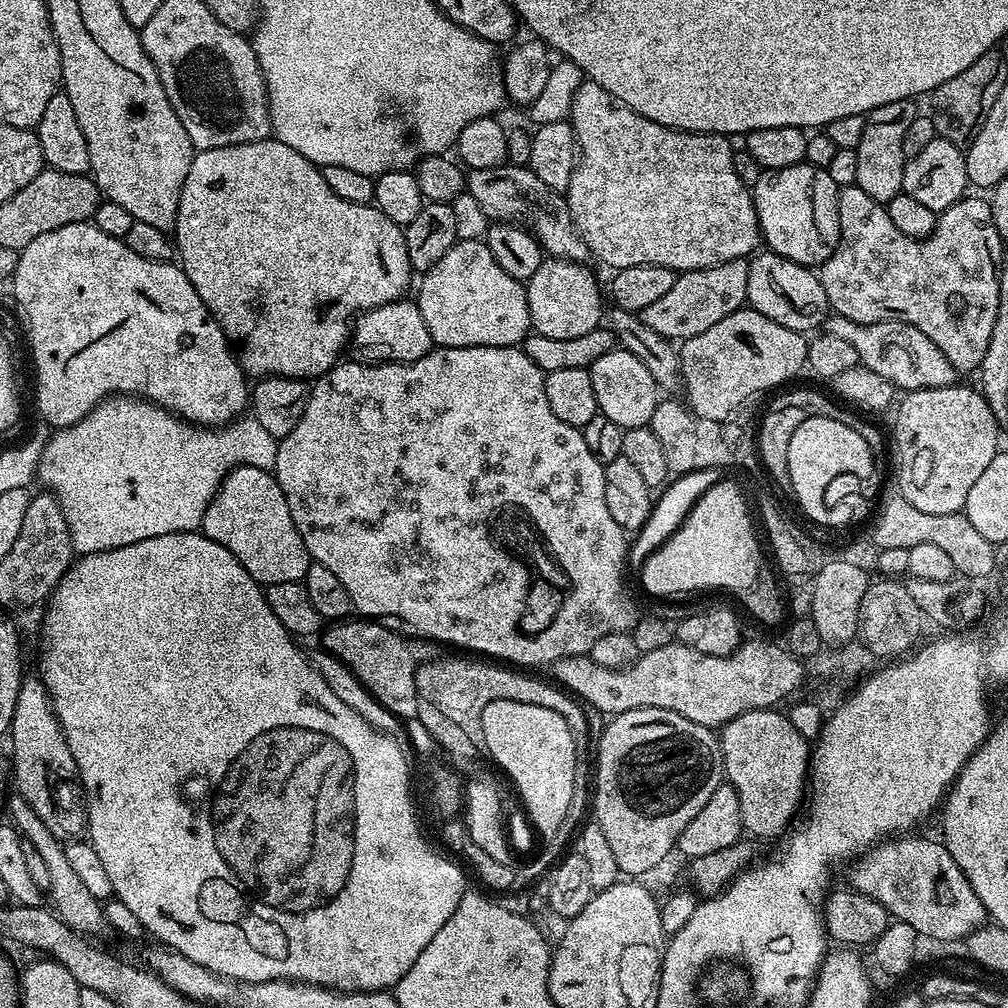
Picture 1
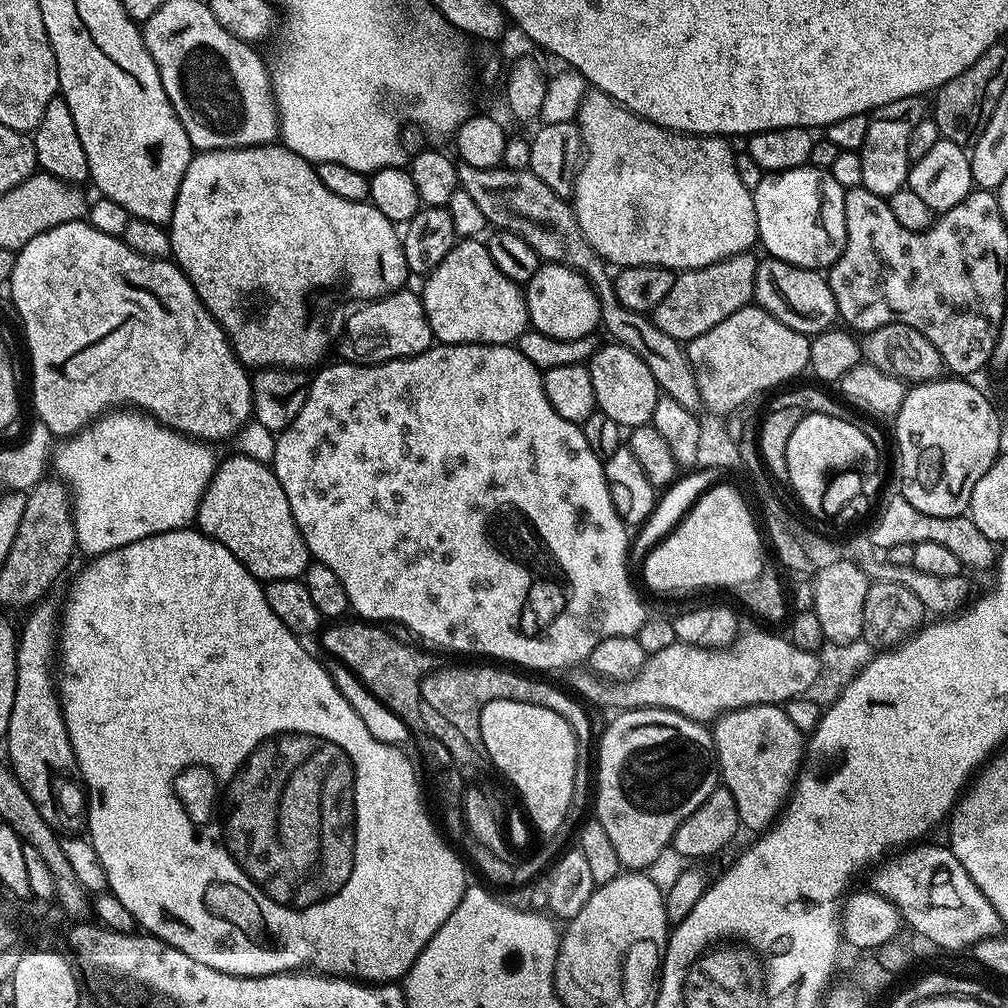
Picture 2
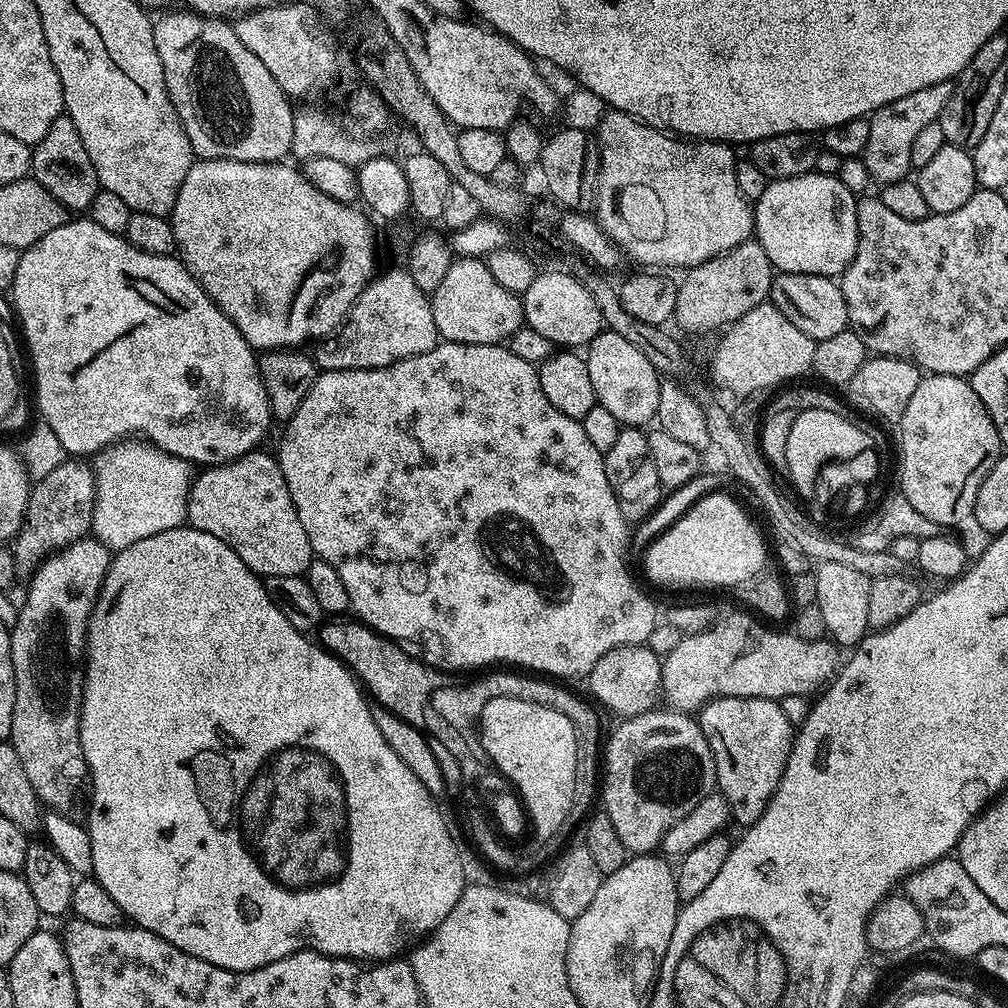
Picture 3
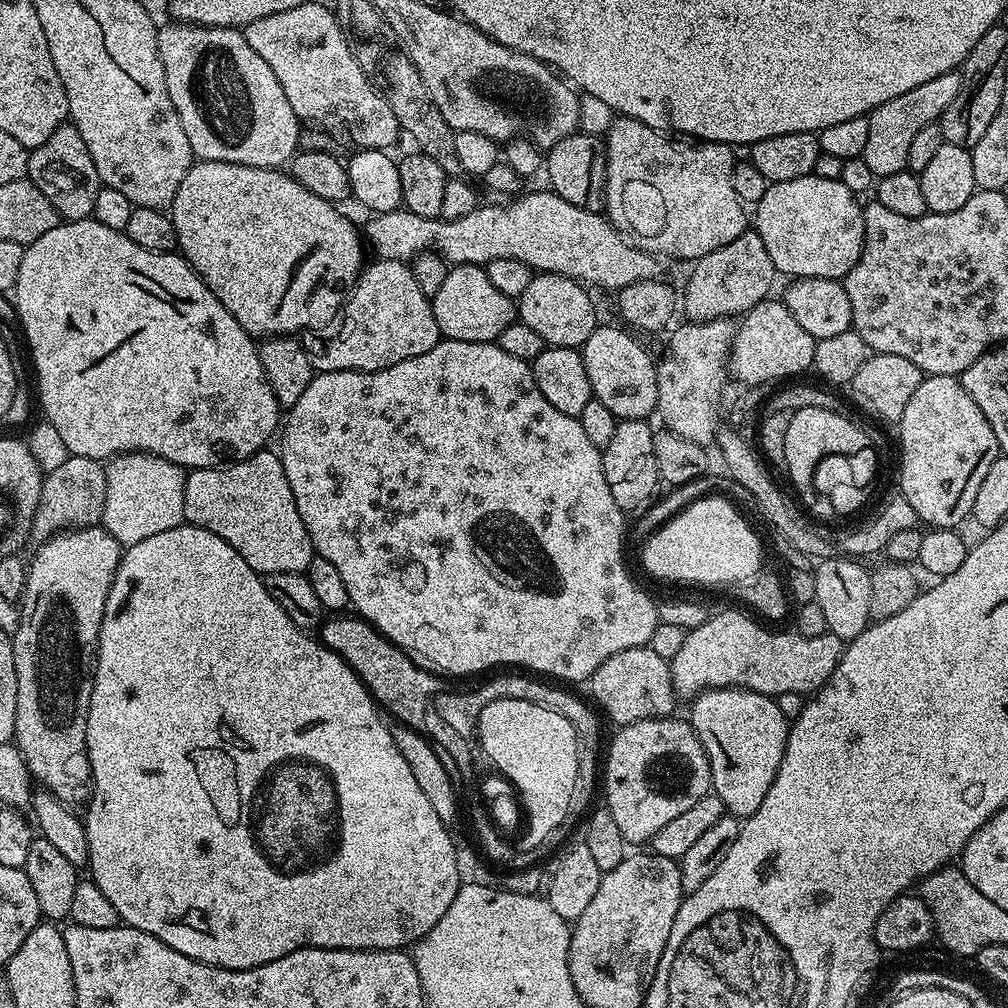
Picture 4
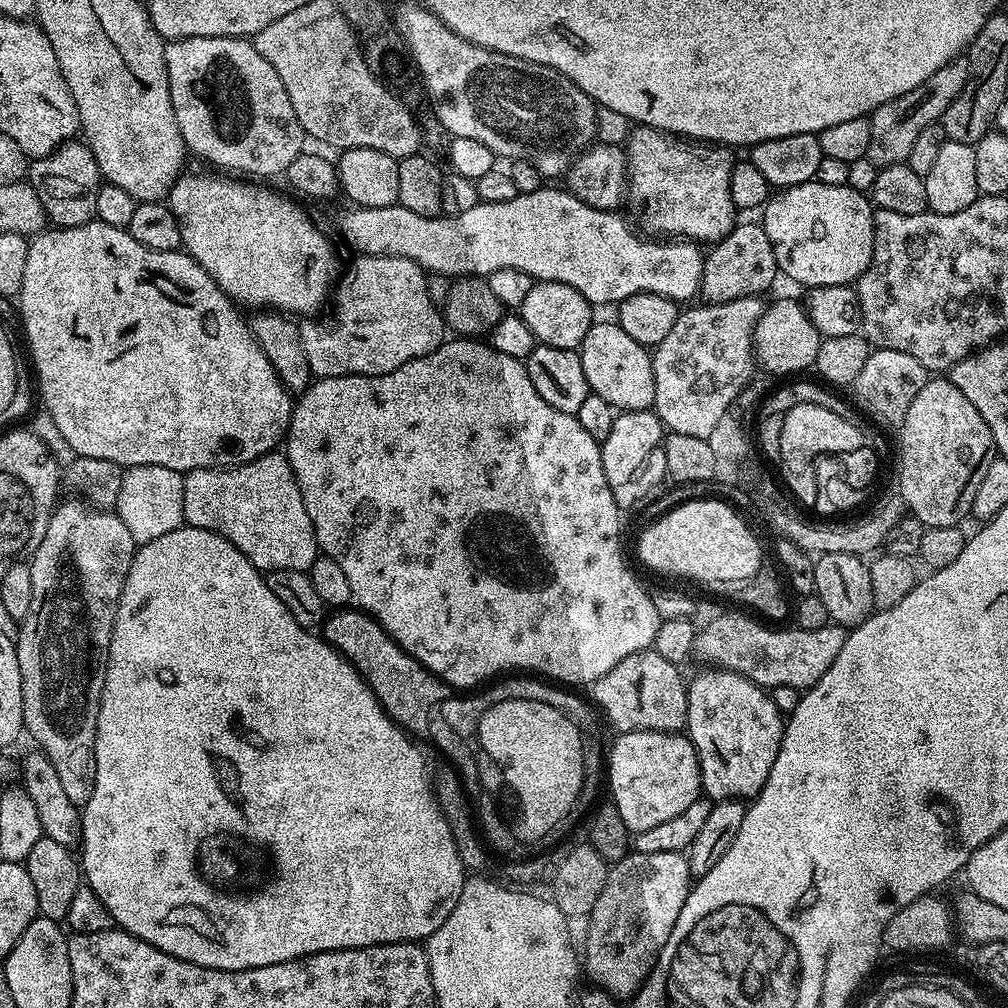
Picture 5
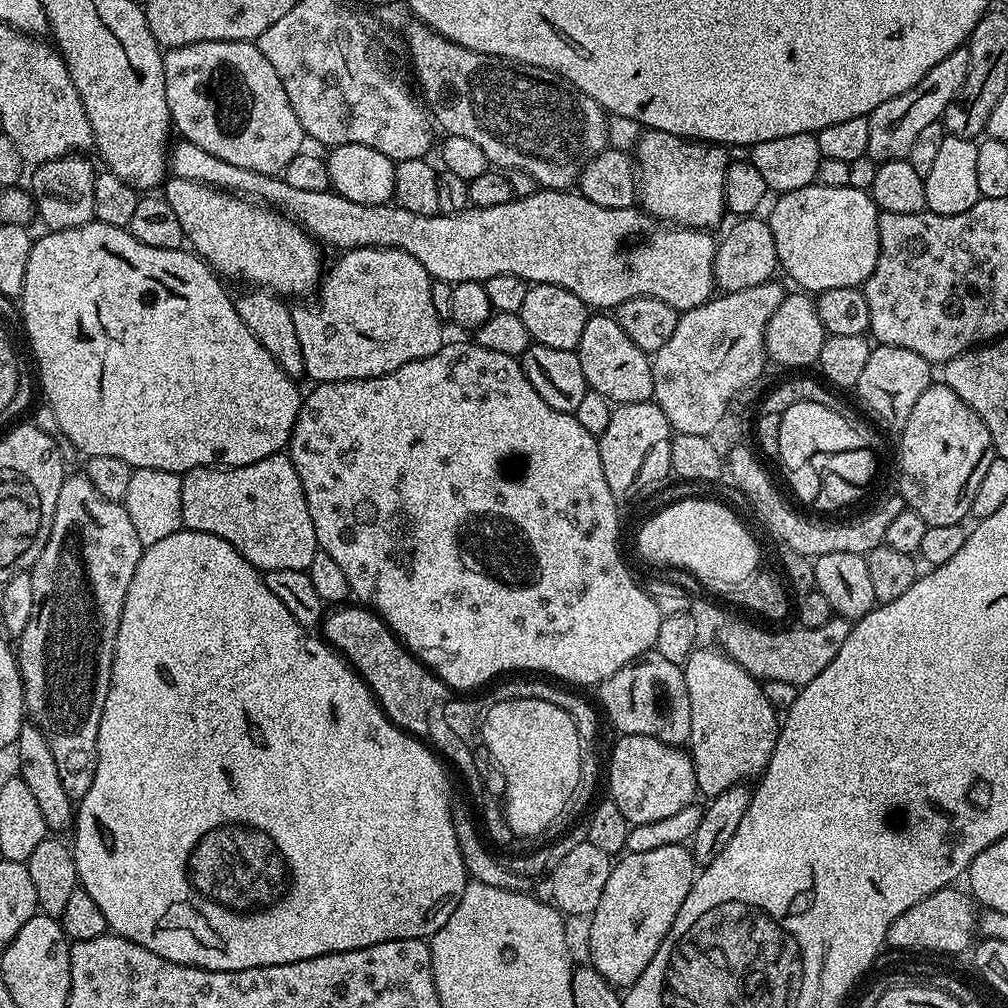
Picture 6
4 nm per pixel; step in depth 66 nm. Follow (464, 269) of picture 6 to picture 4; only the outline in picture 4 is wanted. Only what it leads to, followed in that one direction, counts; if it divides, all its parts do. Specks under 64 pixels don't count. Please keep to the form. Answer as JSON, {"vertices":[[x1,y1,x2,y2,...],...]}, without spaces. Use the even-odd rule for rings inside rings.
{"vertices":[[551,190,543,191,525,191,511,202,496,202,500,204,489,208,478,206,461,220,418,218,418,214,407,210,377,212,368,225,363,225,362,232,367,247,371,251,373,248,381,260,408,262,429,250,452,266,487,266,492,260,510,258,537,273,557,272,593,289,611,290,630,286,630,282,651,280,657,275,657,257,629,244,599,211,587,212,587,207,566,202]]}

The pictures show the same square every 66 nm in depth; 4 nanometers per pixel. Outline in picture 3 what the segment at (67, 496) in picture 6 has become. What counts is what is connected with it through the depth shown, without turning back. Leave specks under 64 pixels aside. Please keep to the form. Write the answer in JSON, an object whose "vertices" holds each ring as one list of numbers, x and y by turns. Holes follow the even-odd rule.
{"vertices":[[83,538,76,540,70,546,52,553,47,560,34,572,30,578,32,585,28,588,28,597,24,605,19,605,16,614,16,623,11,625,12,637,12,665,14,666,14,678,16,679,16,697,14,698,14,718,12,719,12,735,10,743,13,750,18,754,18,762,22,762,22,770,26,770,26,778,30,778,30,786,34,786,34,794,37,800,48,812,56,812,67,820,79,821,86,812,86,781,89,779,88,764,84,761,82,746,80,745,80,697,84,693,84,673,79,665,86,656,86,635,88,632,88,618,92,612,92,606,100,586,104,581,104,573,108,570,110,549,95,538]]}

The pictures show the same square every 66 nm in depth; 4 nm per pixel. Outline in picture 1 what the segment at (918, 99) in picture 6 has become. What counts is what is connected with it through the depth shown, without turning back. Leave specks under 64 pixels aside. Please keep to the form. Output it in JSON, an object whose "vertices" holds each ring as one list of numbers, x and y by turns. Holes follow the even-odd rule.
{"vertices":[[912,100,890,102,886,106,878,106,868,116,866,130,862,130,862,142,858,142,858,178,855,187,866,190,870,198,887,202,904,191,904,165,906,157,902,144,906,142,906,130,910,130,910,122,918,115]]}

